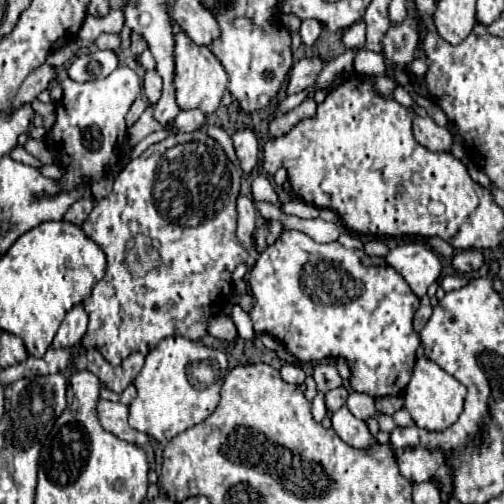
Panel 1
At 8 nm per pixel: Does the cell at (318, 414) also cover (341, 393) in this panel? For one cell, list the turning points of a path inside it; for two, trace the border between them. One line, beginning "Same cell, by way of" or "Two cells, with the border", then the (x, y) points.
Two cells, with the border (324, 395), (325, 406), (327, 407), (328, 411)

